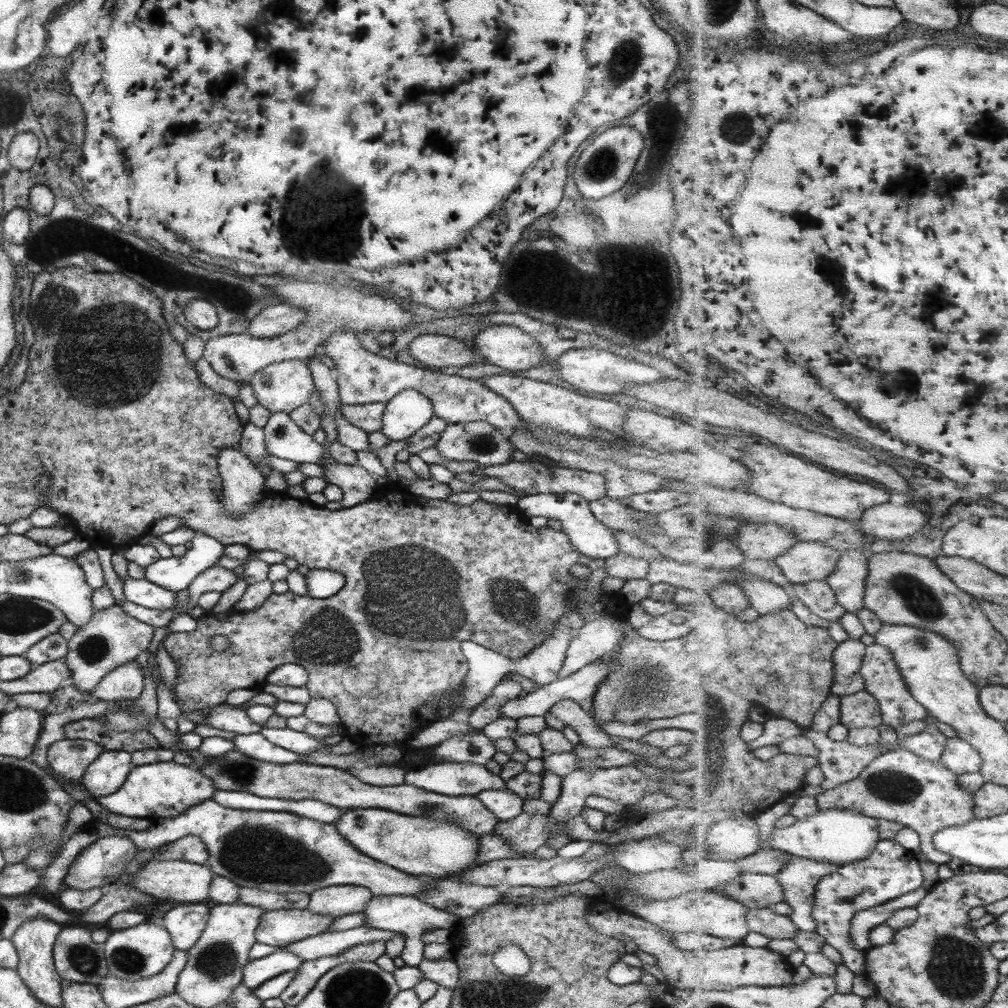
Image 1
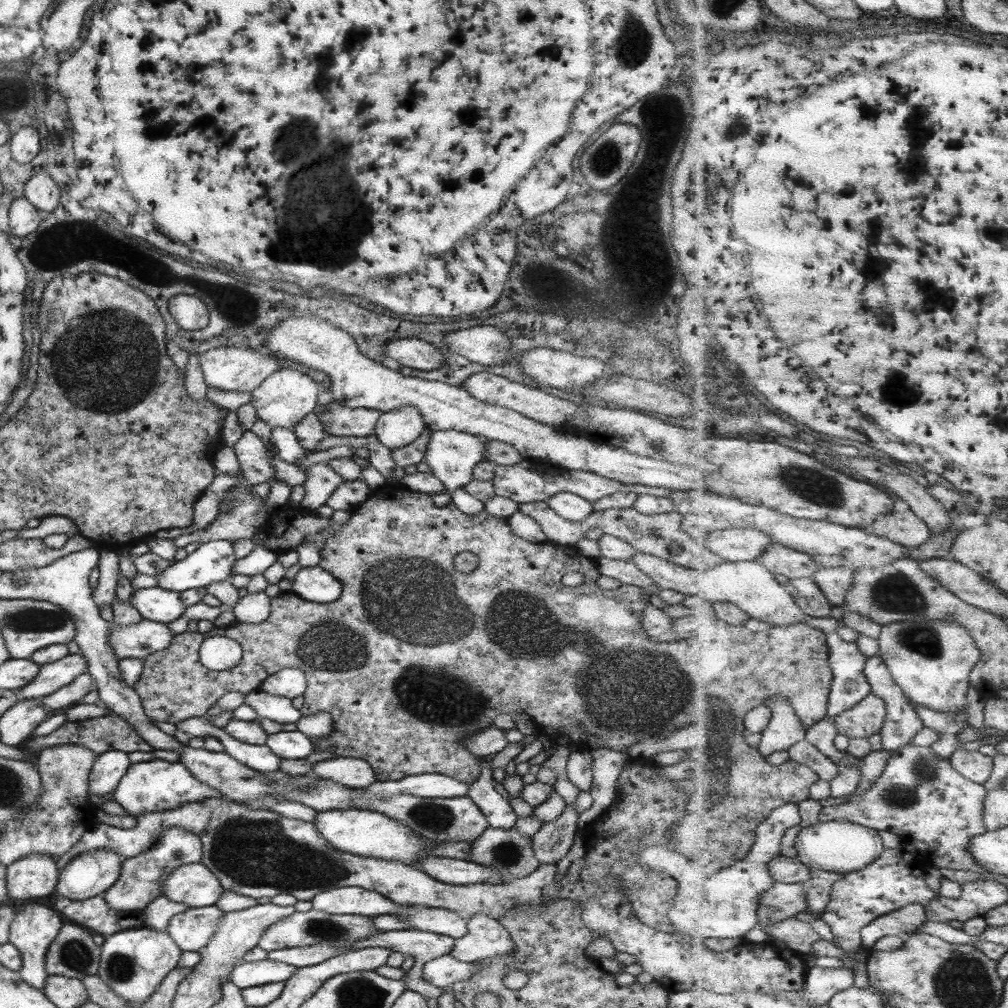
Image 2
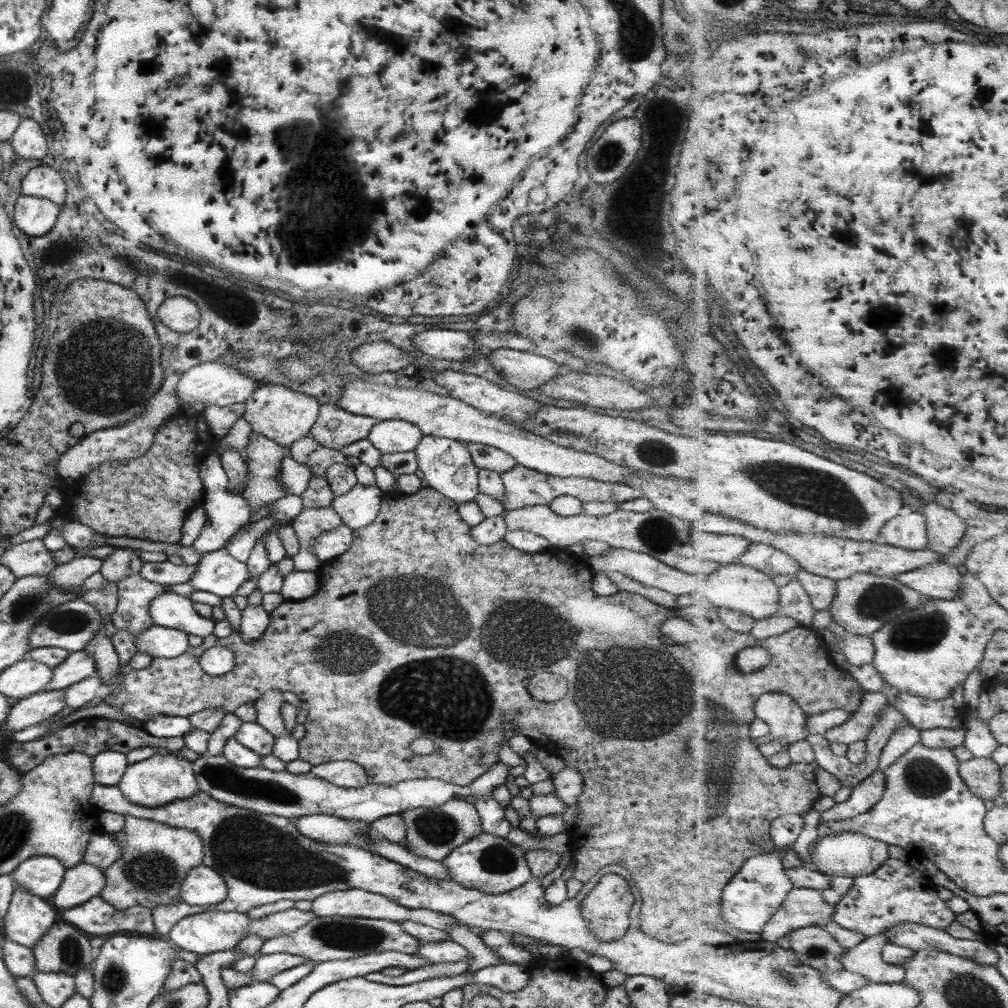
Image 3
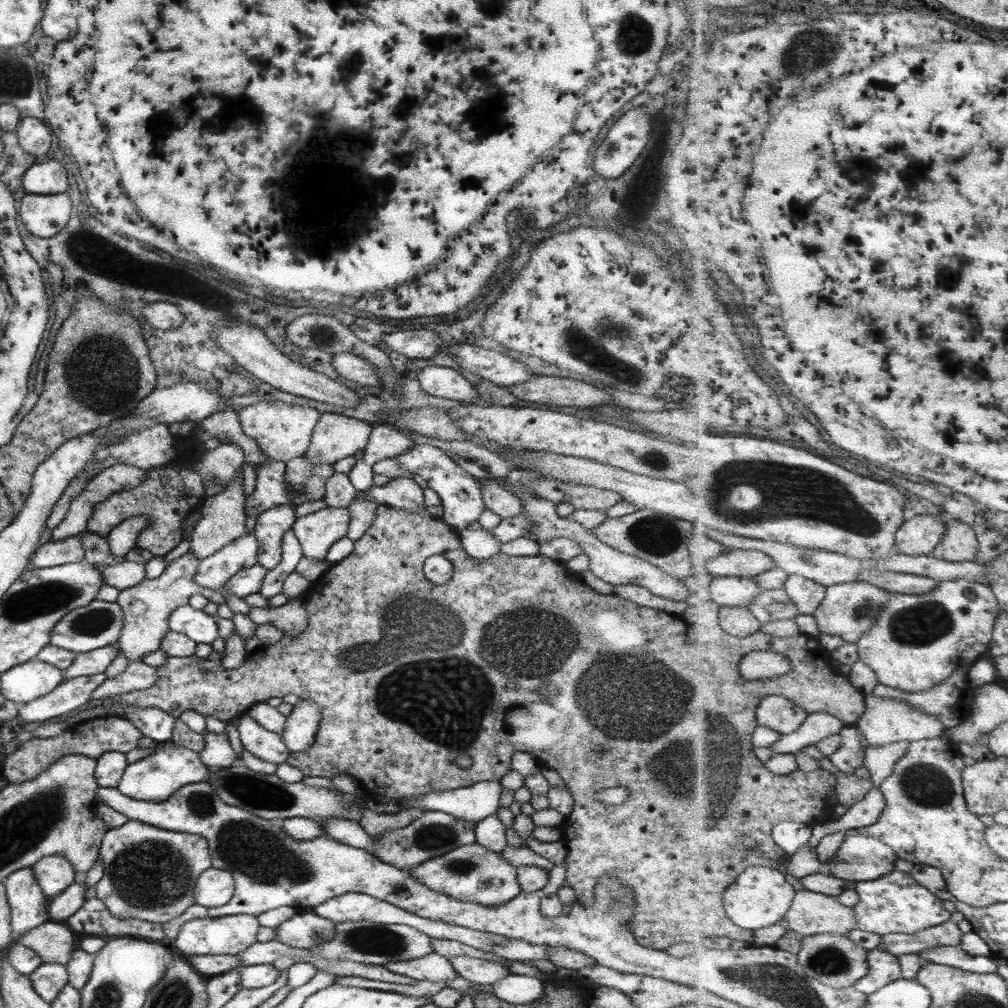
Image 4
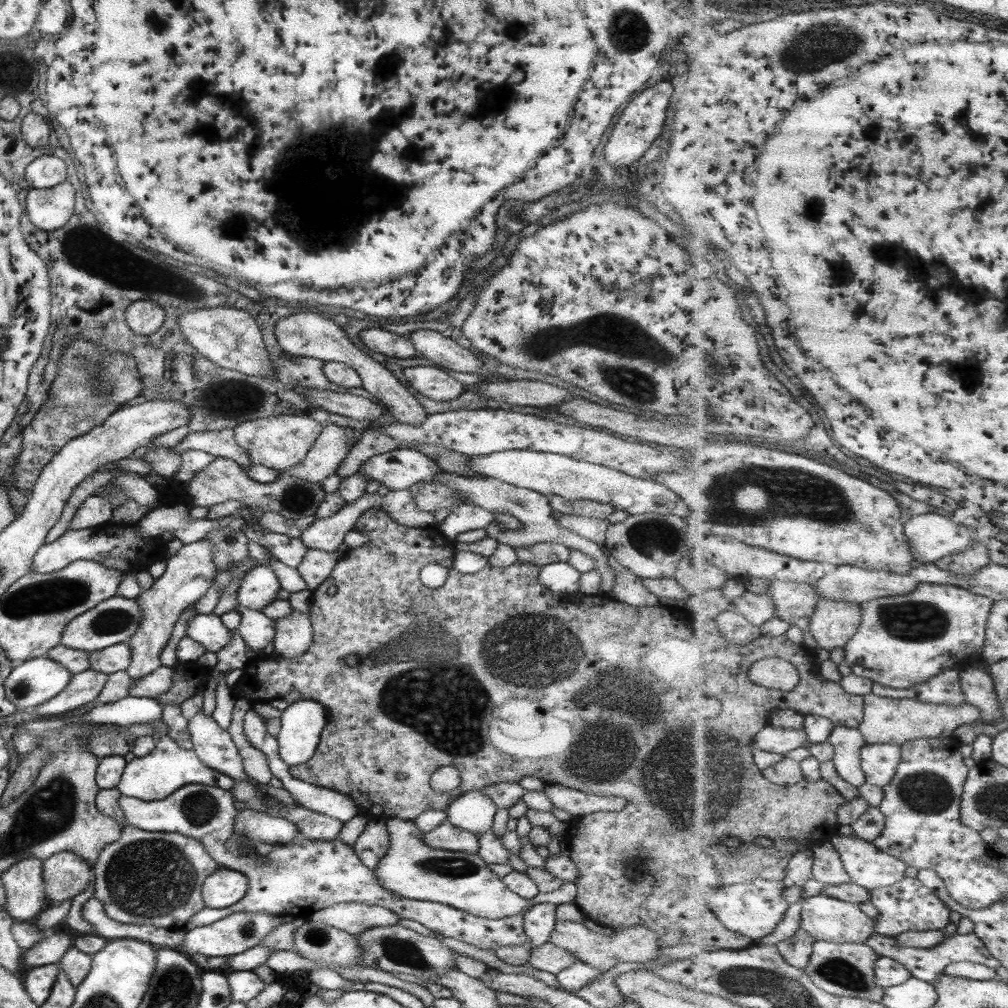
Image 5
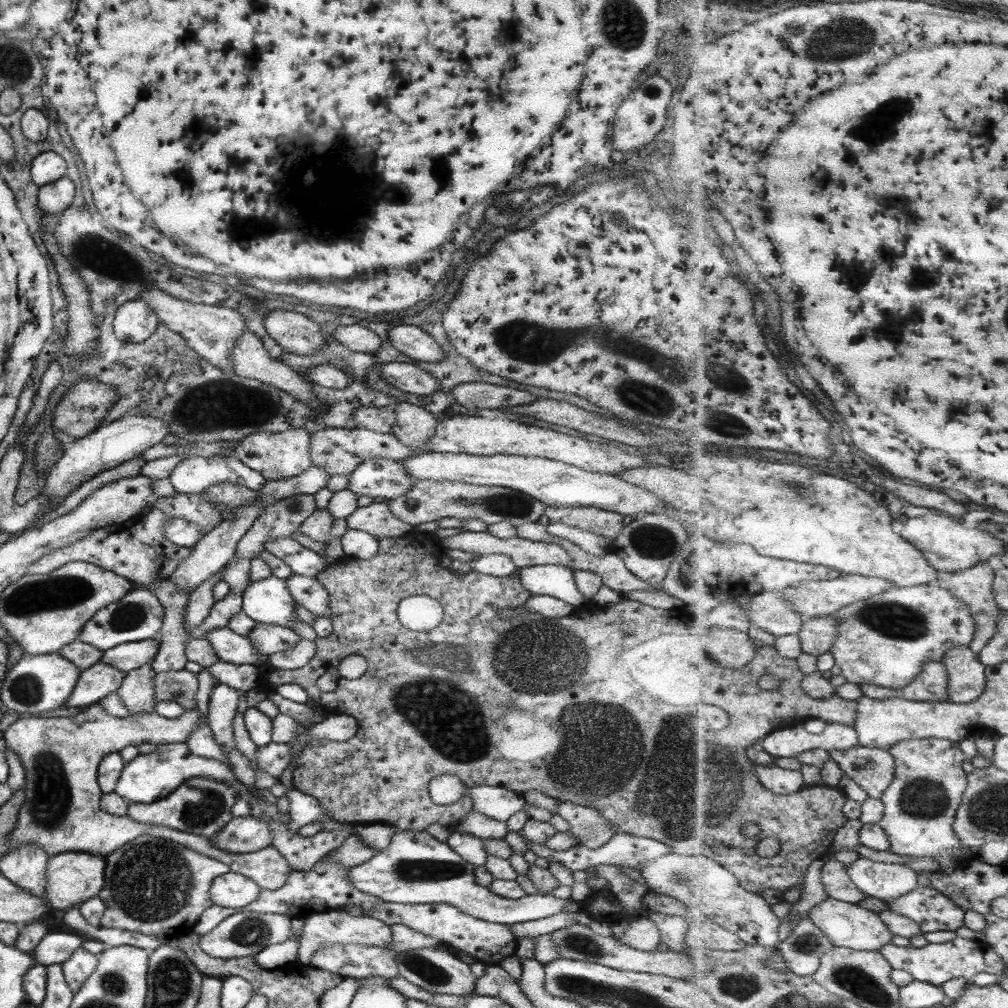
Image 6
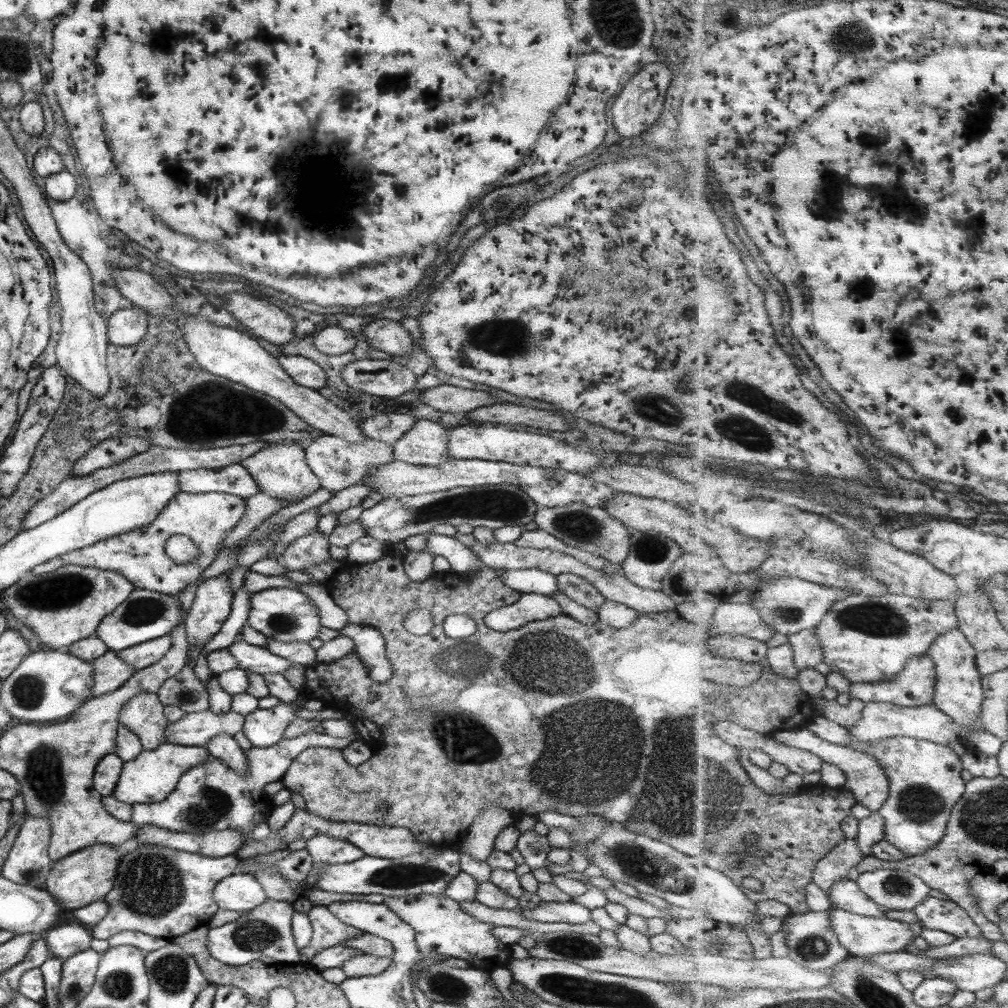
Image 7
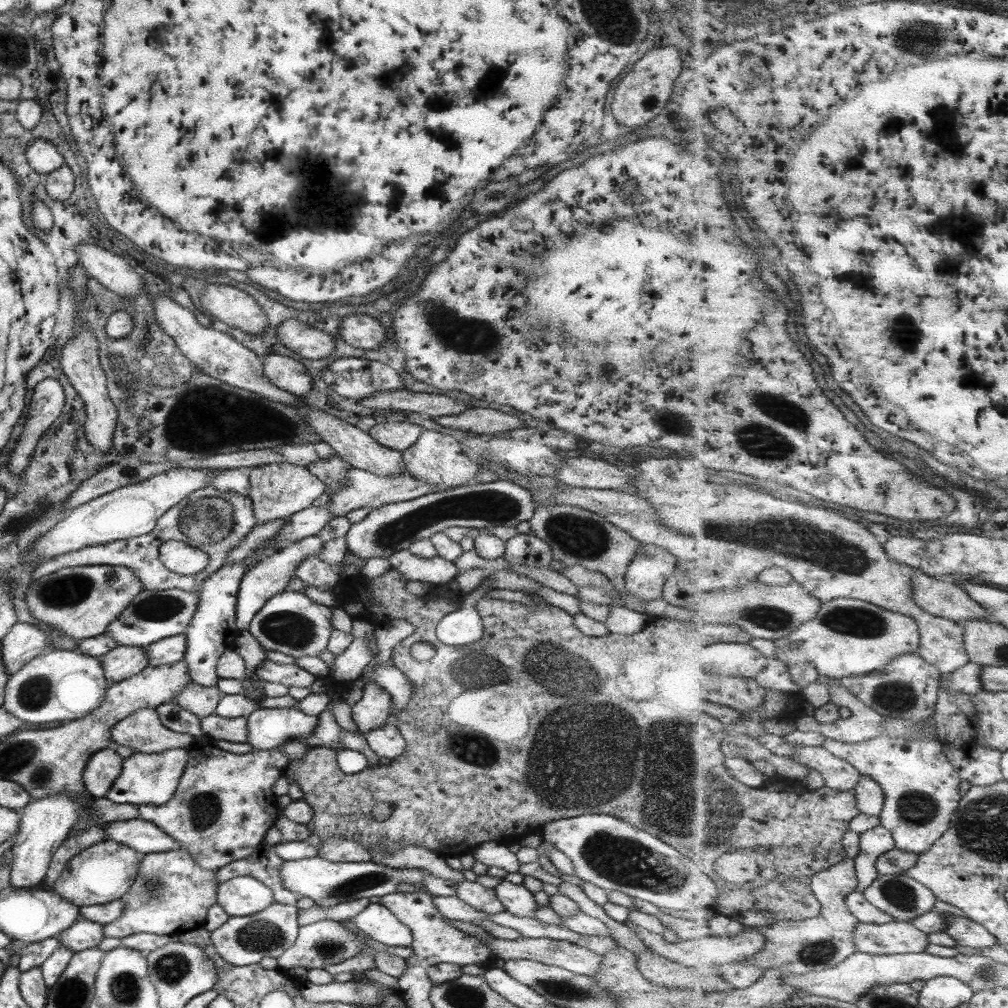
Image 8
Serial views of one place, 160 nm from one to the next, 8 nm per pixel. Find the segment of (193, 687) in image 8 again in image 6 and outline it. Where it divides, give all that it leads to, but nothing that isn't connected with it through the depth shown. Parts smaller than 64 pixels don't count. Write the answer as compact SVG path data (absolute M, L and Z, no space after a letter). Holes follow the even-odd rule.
M181 669L161 672L154 676L154 697L157 702L176 702L185 711L196 708L196 675Z

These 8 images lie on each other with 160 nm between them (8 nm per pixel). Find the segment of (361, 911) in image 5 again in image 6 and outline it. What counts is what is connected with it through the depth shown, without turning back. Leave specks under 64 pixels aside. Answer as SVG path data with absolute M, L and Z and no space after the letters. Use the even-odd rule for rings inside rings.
M339 909L322 910L310 914L305 920L300 936L298 949L296 952L296 960L301 965L308 965L310 956L327 944L361 944L365 946L383 947L392 942L395 928L390 925L383 924L380 920L375 920L367 914L359 916L349 916Z

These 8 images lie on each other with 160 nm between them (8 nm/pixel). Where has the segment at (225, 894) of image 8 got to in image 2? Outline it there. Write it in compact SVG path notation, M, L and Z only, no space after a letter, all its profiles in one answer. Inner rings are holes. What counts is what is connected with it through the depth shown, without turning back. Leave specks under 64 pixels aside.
M203 863L182 864L161 885L161 896L191 908L215 905L223 890Z

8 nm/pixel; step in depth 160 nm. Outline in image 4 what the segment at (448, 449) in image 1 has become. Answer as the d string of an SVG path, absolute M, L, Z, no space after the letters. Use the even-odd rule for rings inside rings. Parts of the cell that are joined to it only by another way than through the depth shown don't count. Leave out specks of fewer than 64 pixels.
M430 444L413 445L406 453L394 457L394 460L411 477L413 474L417 474L417 476L423 478L427 486L437 494L442 504L442 520L455 532L460 533L463 529L466 529L469 523L475 522L479 518L479 514L485 510L480 487L476 483L476 479L461 470L438 448L433 448Z

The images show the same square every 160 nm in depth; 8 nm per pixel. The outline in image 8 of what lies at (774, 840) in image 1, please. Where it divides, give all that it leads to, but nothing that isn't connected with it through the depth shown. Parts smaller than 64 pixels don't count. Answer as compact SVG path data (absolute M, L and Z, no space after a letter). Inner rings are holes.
M906 874L879 875L864 891L864 896L877 908L894 916L895 921L909 923L935 909L938 900L926 885Z

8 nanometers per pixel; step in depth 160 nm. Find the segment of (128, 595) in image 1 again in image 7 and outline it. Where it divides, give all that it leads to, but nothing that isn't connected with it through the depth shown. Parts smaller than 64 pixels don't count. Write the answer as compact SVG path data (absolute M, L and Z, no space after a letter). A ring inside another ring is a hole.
M236 639L226 649L238 662L241 669L259 675L275 674L276 672L283 673L286 668L292 665L285 658L271 654L267 648L251 646L240 639Z

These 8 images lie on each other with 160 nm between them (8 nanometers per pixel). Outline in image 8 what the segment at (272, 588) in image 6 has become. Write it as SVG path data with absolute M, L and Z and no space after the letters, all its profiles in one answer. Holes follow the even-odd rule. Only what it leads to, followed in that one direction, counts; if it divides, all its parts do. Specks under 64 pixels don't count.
M291 587L265 602L250 620L247 632L264 650L281 652L293 658L319 656L326 649L331 636L331 615L332 609L313 602Z

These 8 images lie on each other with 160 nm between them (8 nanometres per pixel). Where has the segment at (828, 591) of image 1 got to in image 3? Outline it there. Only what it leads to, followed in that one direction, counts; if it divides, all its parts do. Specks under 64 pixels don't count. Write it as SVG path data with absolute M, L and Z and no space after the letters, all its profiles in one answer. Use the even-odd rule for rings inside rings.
M794 578L789 584L780 588L780 610L783 614L798 620L804 626L811 626L815 612L809 593Z

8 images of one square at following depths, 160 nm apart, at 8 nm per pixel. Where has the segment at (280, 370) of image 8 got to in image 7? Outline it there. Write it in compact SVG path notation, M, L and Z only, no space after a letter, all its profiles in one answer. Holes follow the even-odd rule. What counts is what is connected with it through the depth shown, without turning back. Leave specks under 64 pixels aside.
M294 355L279 356L276 360L280 364L281 370L285 372L295 384L313 390L325 386L325 373L322 371L322 368L319 368L318 364L315 364L310 359Z

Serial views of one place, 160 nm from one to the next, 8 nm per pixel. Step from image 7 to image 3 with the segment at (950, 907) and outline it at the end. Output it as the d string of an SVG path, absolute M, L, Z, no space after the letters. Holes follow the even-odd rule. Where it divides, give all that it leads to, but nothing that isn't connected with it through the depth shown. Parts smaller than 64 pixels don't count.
M889 857L873 874L854 878L853 887L844 900L836 905L833 920L847 931L872 937L905 922L946 929L956 918L955 912L943 902L935 884L923 871L917 870L910 860Z

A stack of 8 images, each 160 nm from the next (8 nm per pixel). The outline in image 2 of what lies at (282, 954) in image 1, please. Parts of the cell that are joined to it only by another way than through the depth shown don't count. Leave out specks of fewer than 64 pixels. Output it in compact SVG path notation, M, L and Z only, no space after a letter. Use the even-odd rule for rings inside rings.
M274 960L240 962L231 969L228 980L239 989L246 989L264 984L284 983L295 971L294 966Z

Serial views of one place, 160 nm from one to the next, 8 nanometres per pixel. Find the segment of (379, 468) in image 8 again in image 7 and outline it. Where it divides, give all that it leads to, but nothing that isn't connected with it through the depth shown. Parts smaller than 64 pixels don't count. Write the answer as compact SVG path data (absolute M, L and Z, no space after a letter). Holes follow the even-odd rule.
M203 317L191 318L189 322L182 325L178 323L178 325L181 337L185 341L185 347L189 349L196 363L209 374L223 376L231 382L243 384L249 390L255 390L255 392L261 392L261 394L267 394L279 400L301 421L304 421L310 428L319 430L321 434L336 436L351 444L359 444L366 439L359 424L354 422L346 412L334 406L316 390L295 384L281 370L277 360L257 344L258 340L255 337L247 334L243 329L214 327L207 324Z

